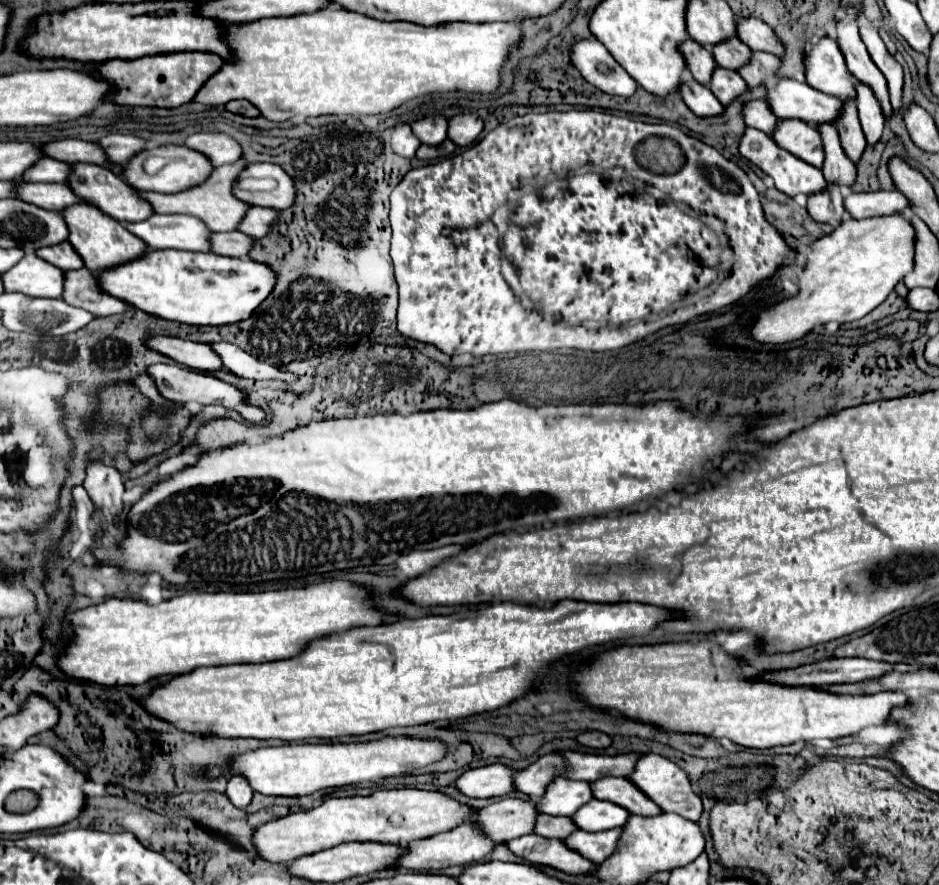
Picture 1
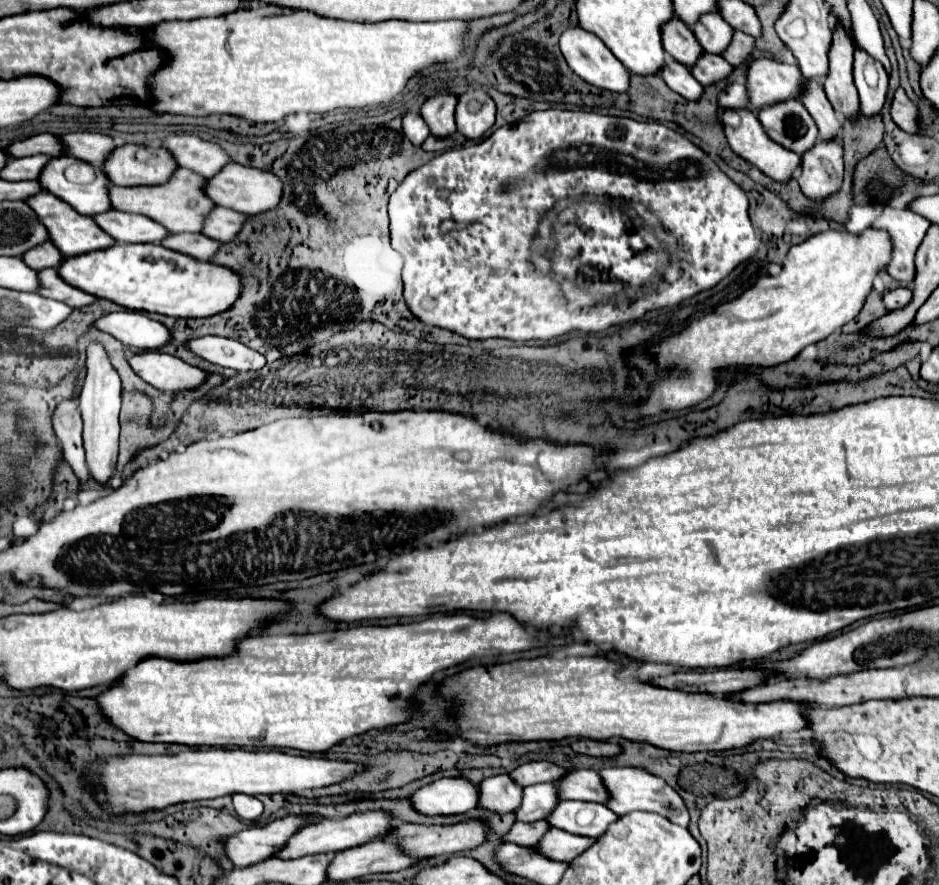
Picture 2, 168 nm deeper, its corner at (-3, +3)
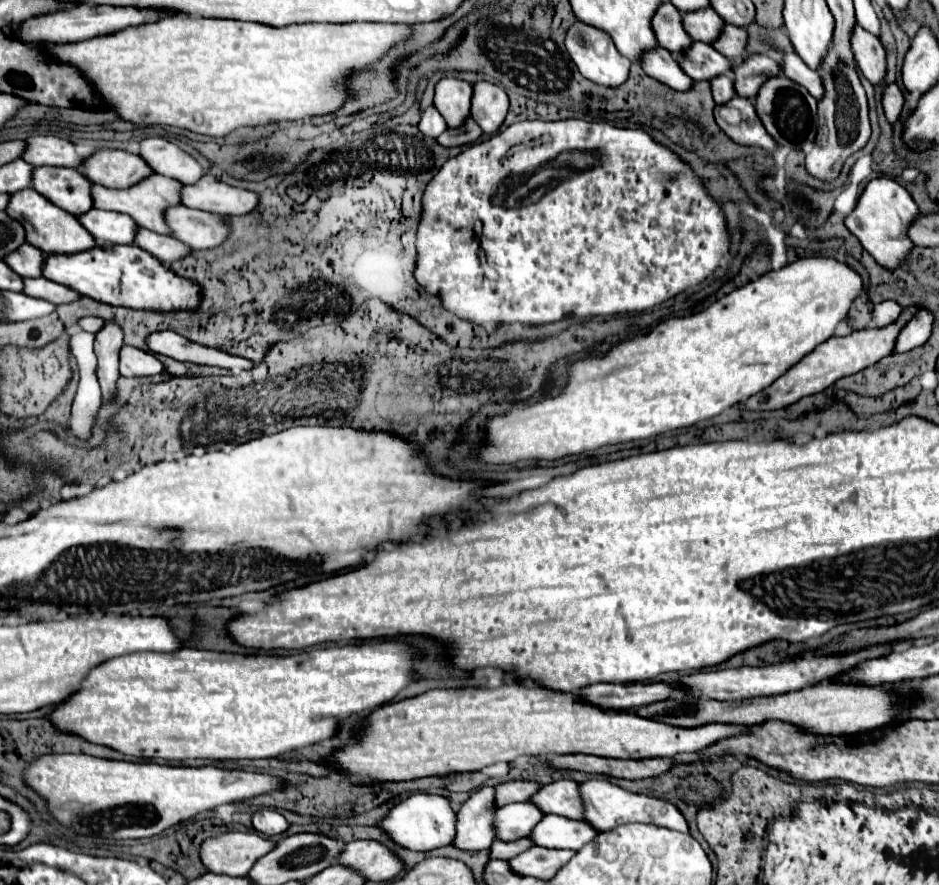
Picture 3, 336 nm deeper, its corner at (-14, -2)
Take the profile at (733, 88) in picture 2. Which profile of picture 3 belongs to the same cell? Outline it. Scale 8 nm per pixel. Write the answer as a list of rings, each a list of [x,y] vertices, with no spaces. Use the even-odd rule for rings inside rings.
[[[724,75],[724,77],[716,77],[712,83],[712,95],[714,95],[714,101],[716,105],[726,105],[730,99],[736,97],[736,91],[734,91],[734,79],[732,75]]]

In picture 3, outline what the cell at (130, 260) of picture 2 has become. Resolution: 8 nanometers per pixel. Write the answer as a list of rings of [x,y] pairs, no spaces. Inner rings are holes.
[[[136,245],[94,247],[86,253],[74,255],[48,255],[44,277],[102,303],[140,311],[196,311],[204,299],[200,283],[178,275],[168,265],[160,263],[152,253]]]

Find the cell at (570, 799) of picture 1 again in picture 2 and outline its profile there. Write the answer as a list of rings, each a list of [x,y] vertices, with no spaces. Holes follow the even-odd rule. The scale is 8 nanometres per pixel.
[[[553,782],[533,784],[523,788],[521,806],[515,810],[517,822],[537,822],[543,820],[557,806],[557,786]]]

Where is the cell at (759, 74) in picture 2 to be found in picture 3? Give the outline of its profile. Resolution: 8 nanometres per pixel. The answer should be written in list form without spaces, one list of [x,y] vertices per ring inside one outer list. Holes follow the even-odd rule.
[[[750,55],[740,67],[734,67],[734,73],[734,87],[738,89],[738,95],[744,99],[756,99],[760,87],[770,77],[782,75],[782,65],[766,55]]]

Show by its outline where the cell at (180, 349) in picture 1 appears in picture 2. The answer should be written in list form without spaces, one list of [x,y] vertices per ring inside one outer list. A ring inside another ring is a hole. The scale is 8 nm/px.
[[[131,310],[101,316],[93,326],[115,336],[121,344],[139,350],[157,350],[171,340],[171,334],[163,324]]]

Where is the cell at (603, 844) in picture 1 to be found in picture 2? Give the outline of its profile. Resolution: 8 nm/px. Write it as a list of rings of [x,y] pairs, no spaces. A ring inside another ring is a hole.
[[[551,828],[549,832],[545,832],[539,844],[535,844],[535,850],[549,860],[571,862],[573,858],[583,854],[585,848],[589,848],[593,842],[595,842],[593,838],[583,838],[583,836],[575,836],[575,834],[567,834],[563,830]]]

